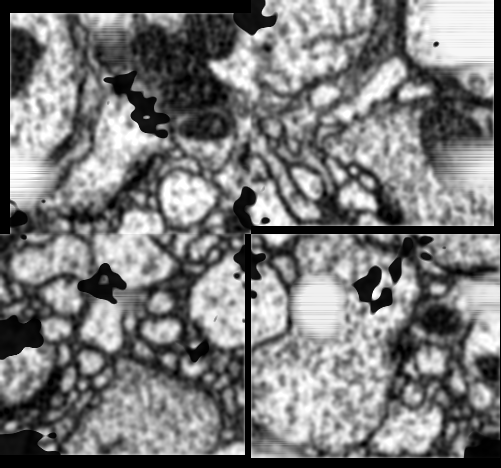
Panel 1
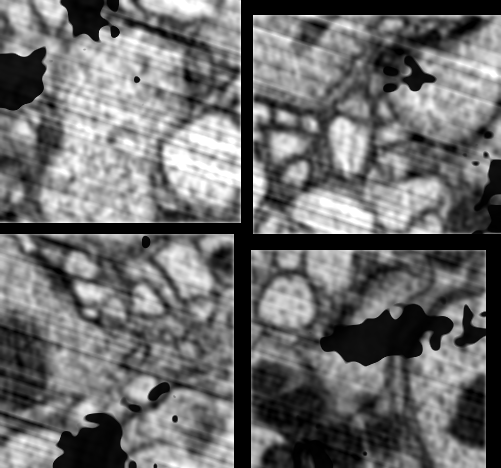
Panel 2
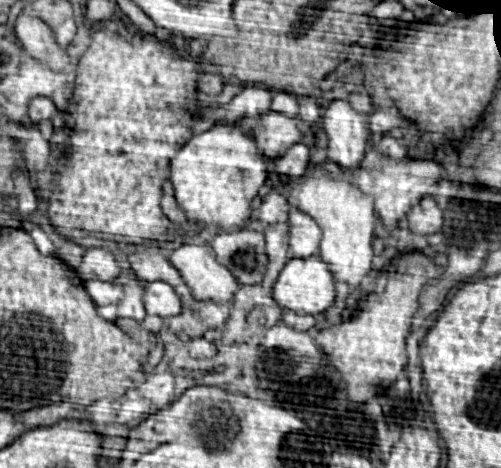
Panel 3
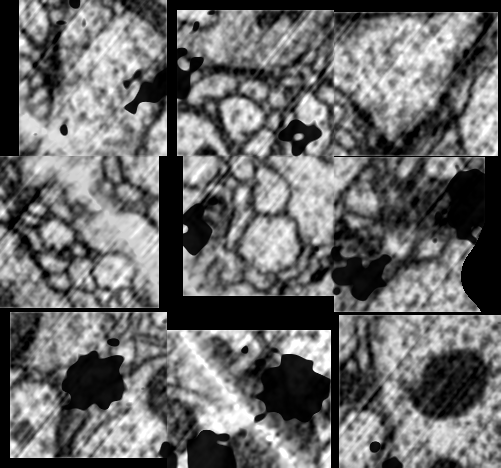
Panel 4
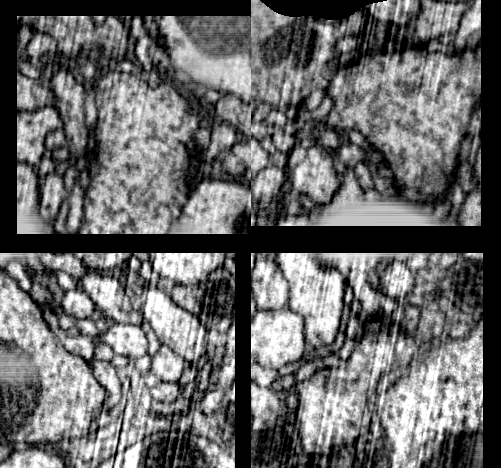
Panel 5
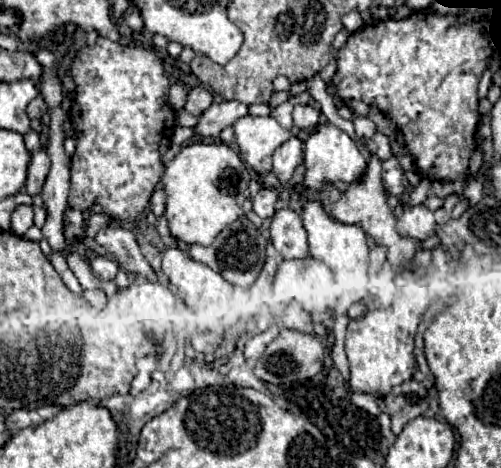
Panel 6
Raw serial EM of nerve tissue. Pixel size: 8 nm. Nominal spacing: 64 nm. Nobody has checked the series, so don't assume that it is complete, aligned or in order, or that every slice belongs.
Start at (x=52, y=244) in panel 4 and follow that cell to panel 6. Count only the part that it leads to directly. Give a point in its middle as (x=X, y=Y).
(x=106, y=269)

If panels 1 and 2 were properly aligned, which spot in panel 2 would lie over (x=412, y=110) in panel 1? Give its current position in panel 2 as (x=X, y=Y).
(x=54, y=388)

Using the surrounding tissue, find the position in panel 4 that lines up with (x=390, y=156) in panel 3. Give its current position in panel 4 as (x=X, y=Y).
(x=342, y=147)

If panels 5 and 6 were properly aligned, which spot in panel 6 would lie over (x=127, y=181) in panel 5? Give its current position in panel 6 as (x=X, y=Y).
(x=109, y=145)

